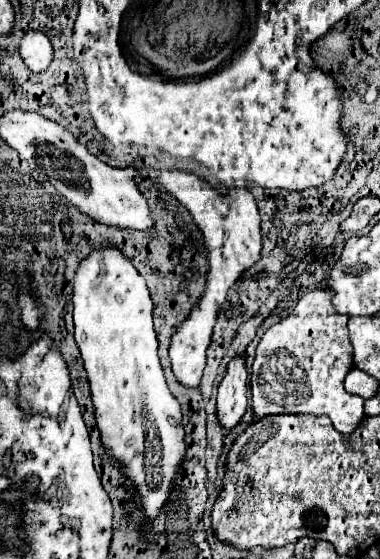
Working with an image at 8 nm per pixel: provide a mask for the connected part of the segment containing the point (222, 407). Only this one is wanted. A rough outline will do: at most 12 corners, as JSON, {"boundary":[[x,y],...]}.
{"boundary":[[235,354],[217,388],[225,432],[247,408],[245,358]]}

